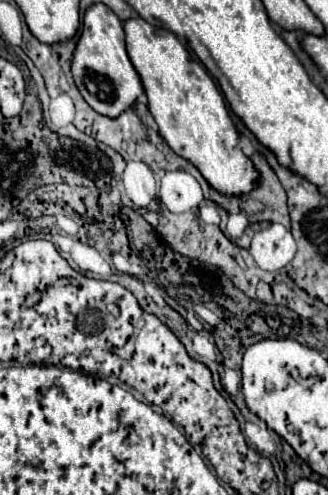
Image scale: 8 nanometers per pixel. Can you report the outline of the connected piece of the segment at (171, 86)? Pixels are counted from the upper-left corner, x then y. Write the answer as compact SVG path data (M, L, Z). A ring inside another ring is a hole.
M141 17L125 21L123 27L127 35L127 53L143 81L149 111L155 117L159 133L167 145L177 155L193 163L207 183L223 197L241 197L241 193L249 193L261 177L257 177L253 161L249 161L249 157L241 151L239 131L233 125L225 99L205 65L189 53L171 31L149 25Z

